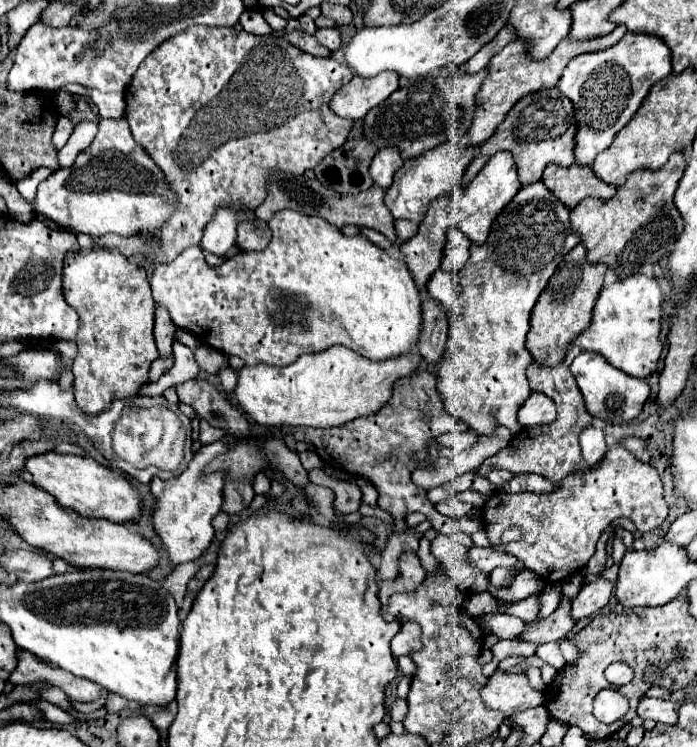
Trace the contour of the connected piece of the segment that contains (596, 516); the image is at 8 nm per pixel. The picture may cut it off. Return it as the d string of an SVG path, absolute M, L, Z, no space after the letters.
M619 443L607 449L599 467L569 473L551 493L497 491L483 507L485 533L491 547L501 545L499 537L509 525L519 525L525 539L507 543L505 551L523 561L525 569L537 573L545 583L563 583L581 571L593 557L603 531L622 517L631 519L641 533L653 531L665 521L667 503L655 467L635 461Z

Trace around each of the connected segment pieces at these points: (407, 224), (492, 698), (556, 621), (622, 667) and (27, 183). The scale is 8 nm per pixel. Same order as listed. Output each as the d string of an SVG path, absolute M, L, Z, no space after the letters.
M397 219L395 221L395 233L399 237L399 241L407 241L417 233L417 225L413 221L405 221L405 219Z
M493 673L483 687L483 703L507 715L543 705L543 693L529 685L525 673Z
M557 607L545 621L541 619L541 621L525 623L525 629L517 639L531 641L535 645L549 643L549 641L561 641L575 625L569 613L571 613L571 607Z
M613 663L605 670L605 677L611 685L617 687L629 683L633 679L633 670L625 663Z
M42 167L37 169L35 173L31 173L31 175L27 175L25 179L21 179L21 181L17 181L17 189L19 189L19 193L27 199L27 201L33 201L33 197L35 197L35 193L37 193L37 185L49 175L51 171L49 169Z

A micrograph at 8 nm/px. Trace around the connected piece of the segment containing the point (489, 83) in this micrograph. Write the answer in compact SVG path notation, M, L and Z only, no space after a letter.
M617 25L607 37L597 37L597 39L591 39L591 41L571 41L571 39L563 39L555 51L545 57L543 61L535 61L531 57L525 55L527 51L527 41L519 41L519 39L513 39L501 53L497 53L491 63L489 63L489 77L485 79L481 91L479 91L479 109L477 109L477 115L473 119L473 125L471 125L471 145L479 145L483 143L485 139L489 139L493 133L495 133L495 127L499 127L505 119L505 115L509 113L509 109L525 95L529 93L535 93L539 89L549 89L549 87L555 87L561 79L561 73L565 69L565 65L581 55L581 53L591 53L591 51L603 51L611 45L615 45L623 35L627 33L627 27L625 25Z

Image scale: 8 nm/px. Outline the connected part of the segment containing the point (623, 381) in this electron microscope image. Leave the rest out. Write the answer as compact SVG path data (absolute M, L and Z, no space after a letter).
M581 351L581 355L577 355L571 363L571 373L577 379L577 385L585 399L585 407L591 417L603 419L607 423L627 423L635 419L649 397L649 385L645 379L637 379L623 373L621 369L615 369L599 353Z

